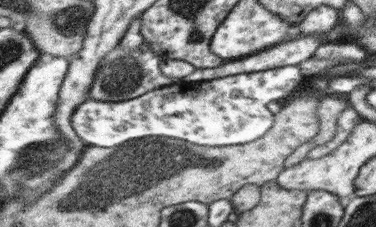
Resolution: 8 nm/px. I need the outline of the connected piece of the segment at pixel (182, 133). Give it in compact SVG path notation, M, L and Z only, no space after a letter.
M290 65L290 67L278 67L278 69L258 71L258 73L240 73L232 77L220 77L204 83L174 81L168 87L158 87L156 91L148 91L146 95L130 101L110 103L110 101L98 101L88 97L88 101L74 111L72 127L76 129L78 137L86 147L118 147L126 141L144 139L144 137L172 137L192 147L234 147L234 145L250 143L262 137L262 133L266 133L272 127L274 115L268 113L264 105L270 101L282 103L286 95L298 89L300 79L304 77L300 73L302 71L296 65Z

